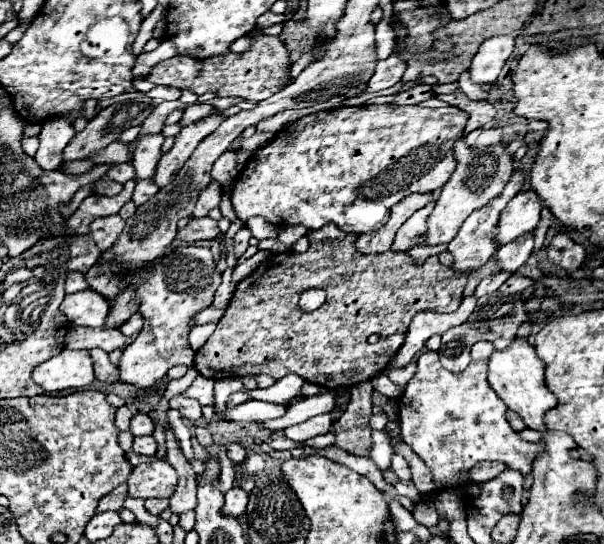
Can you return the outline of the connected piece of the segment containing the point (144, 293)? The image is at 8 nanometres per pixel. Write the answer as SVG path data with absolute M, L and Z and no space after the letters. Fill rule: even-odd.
M180 246L180 248L172 250L170 254L166 254L164 258L160 258L158 262L154 262L154 266L150 266L150 270L130 278L130 286L136 286L136 296L142 300L138 312L144 316L144 328L140 330L138 338L122 352L118 368L120 368L120 380L124 384L132 384L134 388L144 390L144 388L150 388L156 382L160 382L172 366L178 366L178 364L192 366L194 364L194 352L188 346L188 334L190 334L190 328L192 328L190 320L200 310L204 310L212 304L214 292L220 286L220 272L216 270L216 262L214 262L212 252L208 248ZM144 274L148 274L150 278L142 282Z

